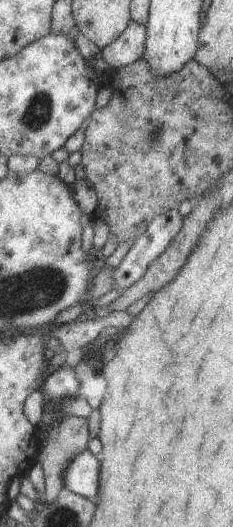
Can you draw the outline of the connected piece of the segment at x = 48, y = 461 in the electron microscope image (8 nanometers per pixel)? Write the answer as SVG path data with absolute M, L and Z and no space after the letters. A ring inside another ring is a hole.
M76 416L62 418L47 431L40 451L40 463L45 475L45 493L40 501L50 504L58 499L65 488L67 464L71 462L72 455L87 449L89 441L88 420ZM65 452L71 456L67 456Z

